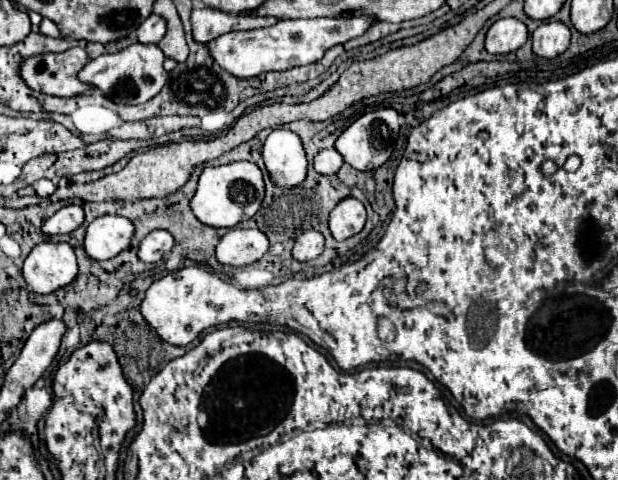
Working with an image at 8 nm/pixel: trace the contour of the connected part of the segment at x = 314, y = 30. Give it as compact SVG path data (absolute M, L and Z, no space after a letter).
M340 16L340 18L310 18L310 20L278 20L270 28L248 32L228 32L208 44L214 60L238 78L252 78L264 72L280 72L294 66L318 62L324 52L336 44L348 42L364 34L374 18L370 16Z

